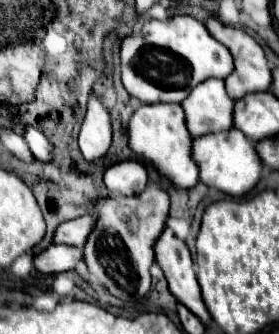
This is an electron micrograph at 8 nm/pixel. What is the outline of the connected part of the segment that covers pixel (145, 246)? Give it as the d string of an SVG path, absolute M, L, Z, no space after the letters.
M153 183L149 187L149 209L139 197L103 197L103 201L93 203L91 217L95 225L83 247L83 257L89 273L97 277L105 289L121 301L137 301L145 297L151 287L149 267L155 261L153 243L161 235L169 213L169 197Z

